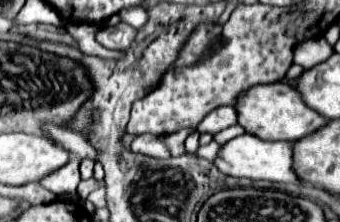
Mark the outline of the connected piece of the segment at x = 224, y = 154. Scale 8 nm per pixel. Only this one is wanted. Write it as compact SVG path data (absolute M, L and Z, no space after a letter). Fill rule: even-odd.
M242 134L222 144L214 164L226 176L272 180L272 182L296 182L296 184L300 182L298 176L292 172L292 142L266 142L252 134Z

